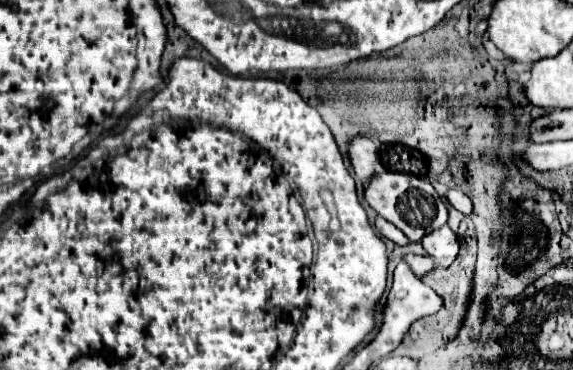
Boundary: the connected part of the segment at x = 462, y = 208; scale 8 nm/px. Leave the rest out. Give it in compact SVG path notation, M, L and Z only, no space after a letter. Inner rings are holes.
M451 190L449 194L447 194L447 200L459 210L459 212L463 212L463 214L473 214L473 202L471 202L471 198L467 196L467 194L463 194L461 190Z

